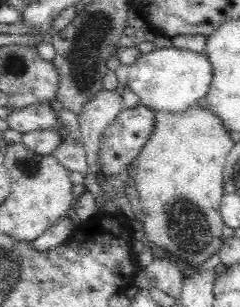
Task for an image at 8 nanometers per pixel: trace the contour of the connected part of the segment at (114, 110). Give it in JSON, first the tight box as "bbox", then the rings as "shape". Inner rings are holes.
{"bbox":[77,91,124,174],"shape":[[[100,91],[96,97],[86,103],[83,112],[77,118],[79,131],[83,138],[88,169],[97,174],[96,153],[102,132],[124,109],[122,95],[116,91]]]}

